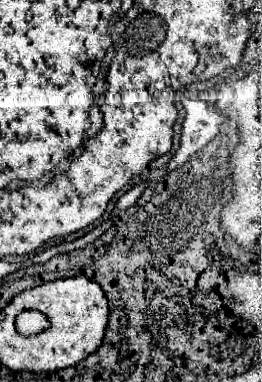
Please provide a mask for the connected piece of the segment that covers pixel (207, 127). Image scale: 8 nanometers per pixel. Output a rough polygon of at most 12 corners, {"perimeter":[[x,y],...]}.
{"perimeter":[[186,100],[176,166],[202,150],[226,120],[204,100]]}

